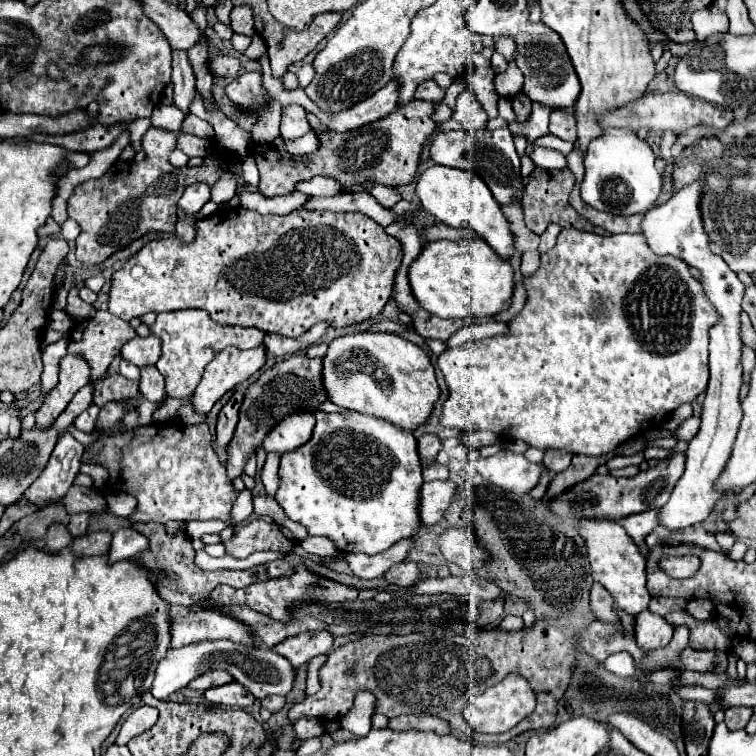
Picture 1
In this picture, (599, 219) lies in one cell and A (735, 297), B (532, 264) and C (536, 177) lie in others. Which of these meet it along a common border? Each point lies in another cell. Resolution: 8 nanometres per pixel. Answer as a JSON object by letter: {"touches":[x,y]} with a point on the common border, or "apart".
{"A":{"touches":[641,223]},"B":"apart","C":{"touches":[576,210]}}

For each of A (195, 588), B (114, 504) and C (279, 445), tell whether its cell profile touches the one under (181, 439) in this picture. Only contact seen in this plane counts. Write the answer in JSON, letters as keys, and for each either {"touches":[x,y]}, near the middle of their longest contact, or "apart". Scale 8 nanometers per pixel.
{"A":{"touches":[148,522]},"B":{"touches":[128,494]},"C":"apart"}

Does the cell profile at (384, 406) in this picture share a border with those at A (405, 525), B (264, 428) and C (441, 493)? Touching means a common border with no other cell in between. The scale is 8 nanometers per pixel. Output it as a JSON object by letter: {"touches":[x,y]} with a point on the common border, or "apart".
{"A":{"touches":[382,418]},"B":{"touches":[323,379]},"C":"apart"}

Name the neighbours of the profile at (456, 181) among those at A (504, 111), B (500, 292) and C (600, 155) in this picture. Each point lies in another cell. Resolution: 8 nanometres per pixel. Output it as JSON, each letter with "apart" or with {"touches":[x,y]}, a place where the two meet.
{"A":"apart","B":{"touches":[492,248]},"C":"apart"}

